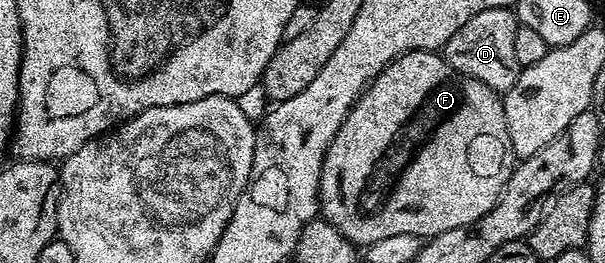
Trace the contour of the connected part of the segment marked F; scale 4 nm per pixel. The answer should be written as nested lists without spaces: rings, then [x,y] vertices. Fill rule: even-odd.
[[[417,49],[390,61],[388,67],[384,67],[384,71],[380,71],[380,75],[376,75],[369,87],[359,95],[357,103],[346,112],[344,123],[340,123],[340,131],[336,131],[324,155],[318,188],[320,213],[324,220],[332,223],[332,227],[336,227],[336,231],[340,231],[340,235],[347,237],[356,247],[371,245],[376,243],[376,239],[385,239],[387,235],[416,235],[429,239],[440,235],[440,231],[452,231],[452,227],[464,227],[488,215],[488,211],[492,211],[492,207],[500,199],[515,164],[514,148],[508,139],[500,94],[492,87],[480,83],[480,79],[472,79],[453,69],[441,52]]]

